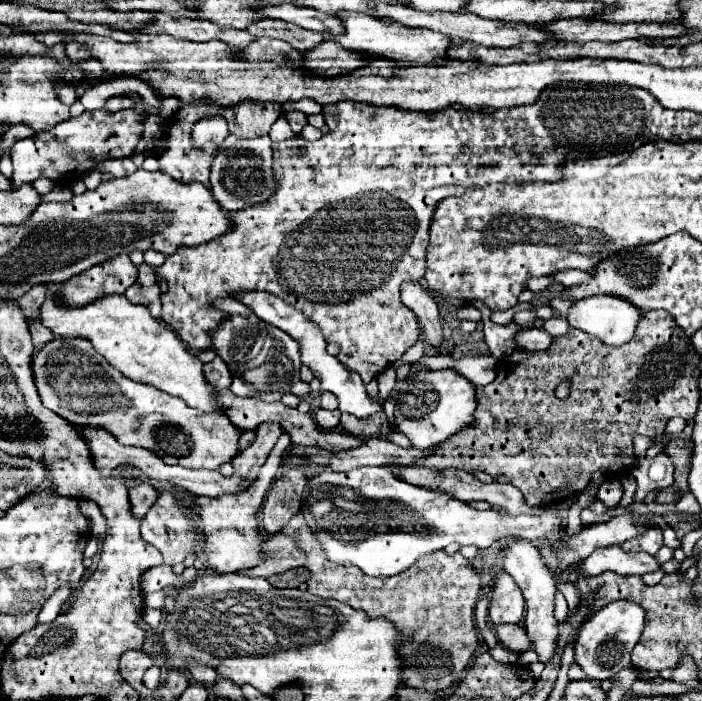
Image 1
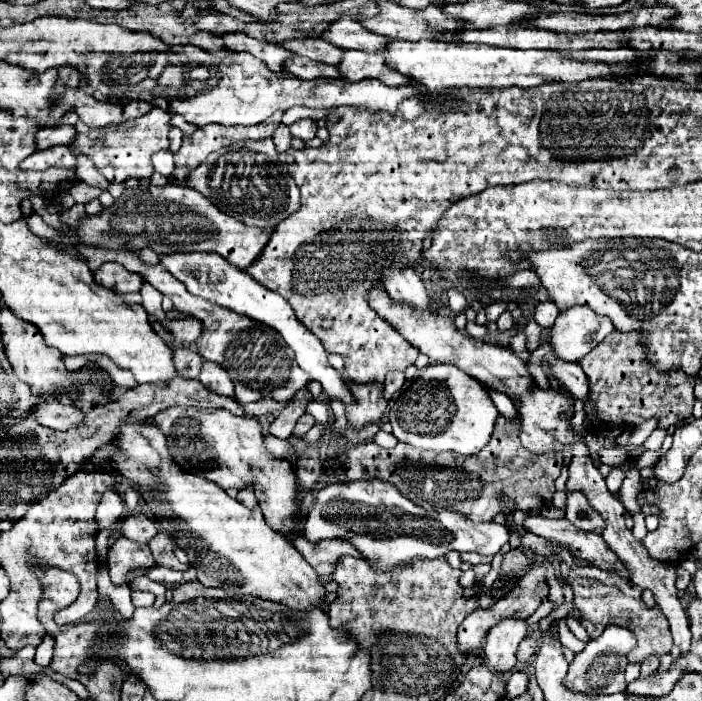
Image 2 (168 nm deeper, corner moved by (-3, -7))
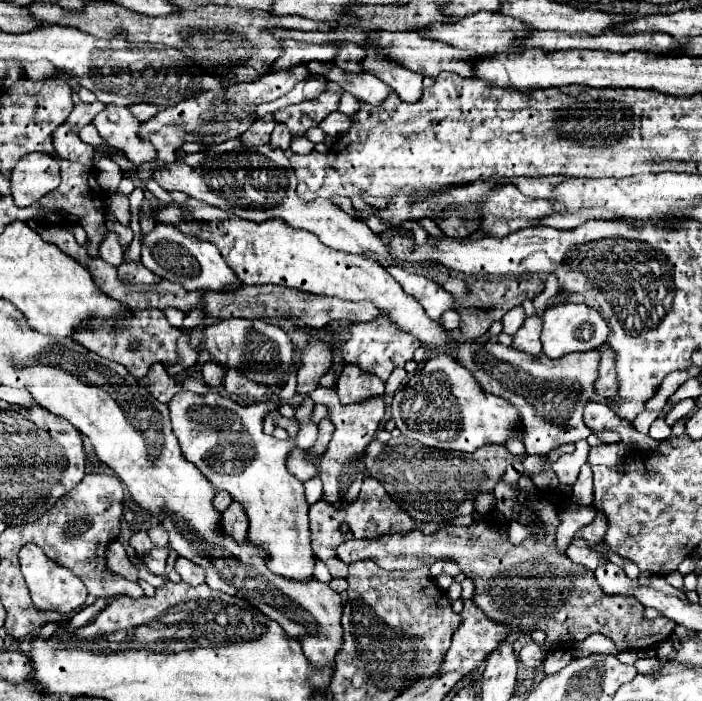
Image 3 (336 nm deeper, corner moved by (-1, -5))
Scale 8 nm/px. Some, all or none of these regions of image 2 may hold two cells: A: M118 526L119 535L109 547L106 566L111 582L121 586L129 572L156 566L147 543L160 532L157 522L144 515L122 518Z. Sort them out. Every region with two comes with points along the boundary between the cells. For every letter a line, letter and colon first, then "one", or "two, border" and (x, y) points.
A: two, border (119, 535), (133, 540), (146, 544)

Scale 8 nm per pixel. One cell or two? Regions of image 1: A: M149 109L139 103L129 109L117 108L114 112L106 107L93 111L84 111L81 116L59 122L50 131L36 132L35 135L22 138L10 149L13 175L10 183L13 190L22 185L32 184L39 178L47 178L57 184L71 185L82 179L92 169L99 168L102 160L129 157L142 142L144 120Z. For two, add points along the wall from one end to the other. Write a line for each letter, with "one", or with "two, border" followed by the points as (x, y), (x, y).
A: one

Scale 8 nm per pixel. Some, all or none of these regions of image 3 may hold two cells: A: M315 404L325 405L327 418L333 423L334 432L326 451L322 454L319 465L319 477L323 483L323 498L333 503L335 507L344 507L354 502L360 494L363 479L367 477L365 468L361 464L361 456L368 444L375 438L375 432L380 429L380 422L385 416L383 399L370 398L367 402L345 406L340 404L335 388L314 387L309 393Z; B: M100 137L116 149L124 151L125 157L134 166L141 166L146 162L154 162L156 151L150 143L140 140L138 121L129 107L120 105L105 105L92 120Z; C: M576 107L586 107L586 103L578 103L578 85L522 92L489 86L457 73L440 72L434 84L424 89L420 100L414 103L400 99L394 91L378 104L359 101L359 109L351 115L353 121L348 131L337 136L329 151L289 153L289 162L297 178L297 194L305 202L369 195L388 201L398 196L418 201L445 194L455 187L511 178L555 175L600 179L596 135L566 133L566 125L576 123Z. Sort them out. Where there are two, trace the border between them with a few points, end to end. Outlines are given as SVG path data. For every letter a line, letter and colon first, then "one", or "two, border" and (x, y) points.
A: one
B: one
C: one

